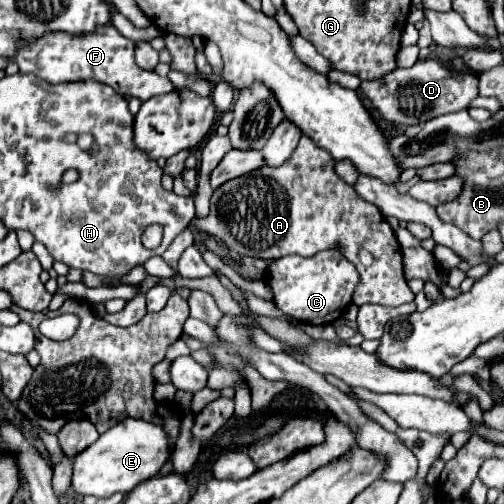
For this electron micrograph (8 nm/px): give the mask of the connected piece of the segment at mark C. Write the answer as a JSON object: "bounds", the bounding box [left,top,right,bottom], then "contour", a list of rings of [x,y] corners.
{"bounds":[266,248,358,324],"contour":[[[332,248],[310,258],[294,254],[274,260],[266,270],[266,282],[272,288],[276,306],[296,322],[332,324],[352,304],[352,294],[358,286],[358,274],[344,254],[340,254],[340,248]]]}

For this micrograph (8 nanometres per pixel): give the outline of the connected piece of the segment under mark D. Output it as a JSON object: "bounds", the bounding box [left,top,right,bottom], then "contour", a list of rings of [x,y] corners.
{"bounds":[360,60,478,126],"contour":[[[422,60],[422,62],[416,62],[412,68],[398,68],[398,70],[388,72],[384,78],[362,82],[360,92],[366,98],[370,98],[370,102],[380,110],[380,114],[390,124],[412,126],[412,124],[420,124],[420,122],[426,122],[430,118],[436,118],[436,116],[442,116],[442,114],[448,114],[448,112],[458,112],[458,110],[468,108],[470,100],[474,100],[478,96],[478,78],[472,76],[472,74],[456,74],[456,72],[444,68],[436,60]]]}

